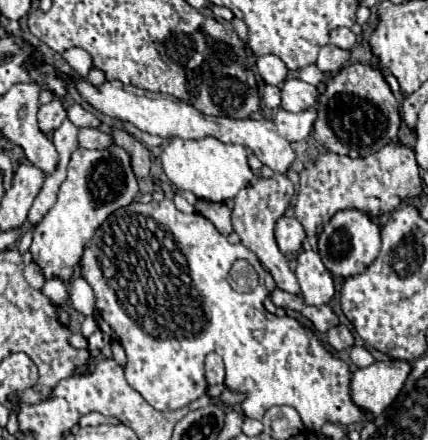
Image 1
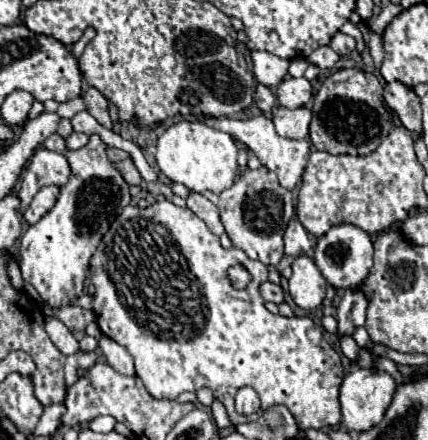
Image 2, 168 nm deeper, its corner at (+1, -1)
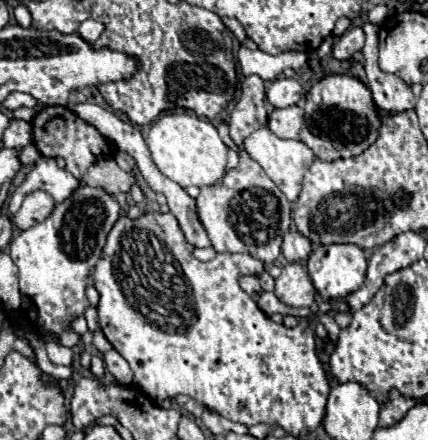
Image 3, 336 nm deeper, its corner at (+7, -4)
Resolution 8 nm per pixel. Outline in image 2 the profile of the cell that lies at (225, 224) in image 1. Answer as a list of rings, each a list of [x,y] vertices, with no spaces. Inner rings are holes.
[[[190,192],[190,196],[186,198],[186,206],[188,206],[200,220],[206,222],[208,230],[210,230],[214,236],[224,234],[224,226],[222,226],[222,222],[220,222],[218,208],[216,208],[208,198],[204,198],[202,194]]]

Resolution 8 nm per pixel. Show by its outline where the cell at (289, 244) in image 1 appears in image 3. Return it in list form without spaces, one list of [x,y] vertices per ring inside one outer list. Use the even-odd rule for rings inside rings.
[[[288,231],[284,235],[284,241],[282,241],[282,255],[294,263],[294,261],[302,261],[310,255],[310,241],[298,233],[298,231]]]

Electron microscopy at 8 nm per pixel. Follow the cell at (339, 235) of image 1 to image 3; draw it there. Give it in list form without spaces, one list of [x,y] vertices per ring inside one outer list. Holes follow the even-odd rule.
[[[334,243],[334,245],[320,245],[316,251],[312,251],[308,259],[308,273],[316,287],[316,291],[322,295],[322,299],[342,299],[348,293],[356,291],[366,277],[366,257],[364,251],[358,245],[352,243]]]

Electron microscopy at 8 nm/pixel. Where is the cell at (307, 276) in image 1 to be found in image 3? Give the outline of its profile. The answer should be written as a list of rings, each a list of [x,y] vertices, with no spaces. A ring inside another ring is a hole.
[[[288,263],[276,279],[276,297],[290,307],[314,307],[316,289],[308,269],[300,263]]]

